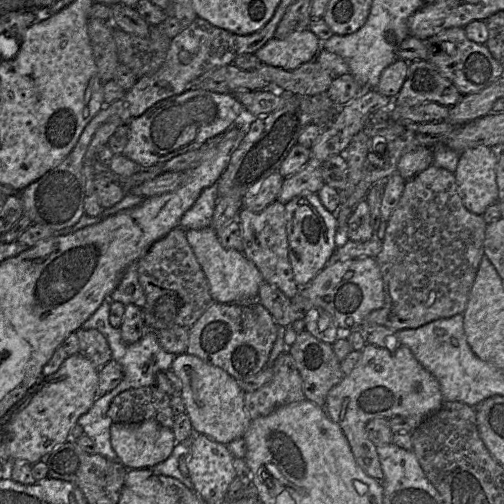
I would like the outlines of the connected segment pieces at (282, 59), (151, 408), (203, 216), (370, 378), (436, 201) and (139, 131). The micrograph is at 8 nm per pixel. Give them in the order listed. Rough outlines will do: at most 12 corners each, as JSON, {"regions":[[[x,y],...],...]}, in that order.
{"regions":[[[310,30],[268,40],[254,55],[294,70],[314,60],[321,41]],[[155,386],[113,398],[113,423],[154,419],[172,429],[170,398]],[[216,182],[200,193],[182,216],[184,231],[210,227]],[[366,343],[324,409],[358,466],[383,471],[366,424],[426,419],[444,398],[408,347]],[[454,173],[407,180],[364,325],[463,314],[487,223]],[[193,88],[129,122],[140,166],[200,148],[235,124],[232,94]]]}

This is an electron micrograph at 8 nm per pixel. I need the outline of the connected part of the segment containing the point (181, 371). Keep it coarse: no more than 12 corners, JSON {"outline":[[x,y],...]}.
{"outline":[[187,353],[182,382],[194,434],[224,445],[251,420],[245,392],[223,369]]}

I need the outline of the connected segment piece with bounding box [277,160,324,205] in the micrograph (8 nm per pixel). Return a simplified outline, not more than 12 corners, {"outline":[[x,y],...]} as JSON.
{"outline":[[309,160],[284,178],[277,201],[285,205],[323,185],[320,162]]}

